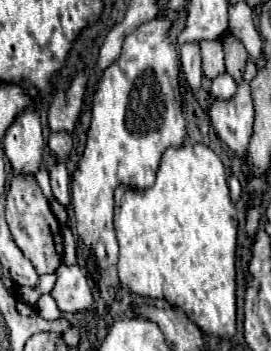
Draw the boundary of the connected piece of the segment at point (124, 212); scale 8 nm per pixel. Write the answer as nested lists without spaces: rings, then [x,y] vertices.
[[[203,145],[169,147],[159,163],[157,181],[147,189],[119,185],[114,191],[114,229],[119,241],[117,273],[121,285],[131,293],[167,299],[181,307],[187,317],[207,335],[235,335],[235,247],[237,247],[237,210],[231,205],[227,175],[217,153]]]

